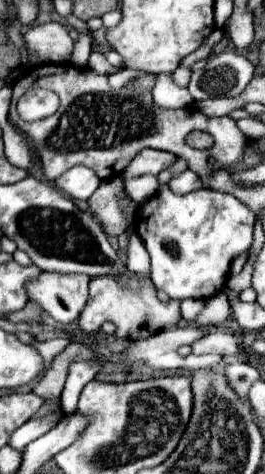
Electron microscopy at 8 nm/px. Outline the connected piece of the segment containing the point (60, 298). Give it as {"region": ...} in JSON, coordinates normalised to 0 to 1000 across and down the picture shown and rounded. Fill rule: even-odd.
{"region":[[[162,574],[102,603],[102,612],[109,629],[140,637],[177,662],[192,662],[223,684],[260,684],[283,679],[321,650],[336,591],[343,586],[321,578]]]}

